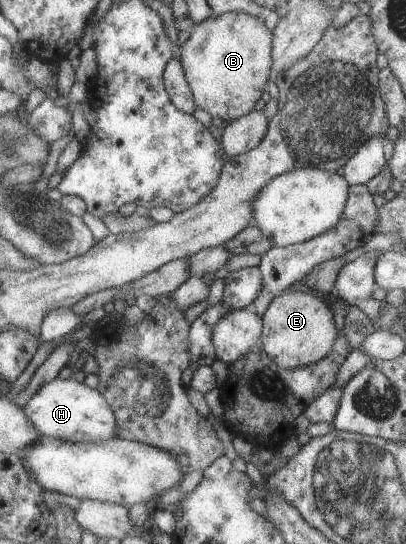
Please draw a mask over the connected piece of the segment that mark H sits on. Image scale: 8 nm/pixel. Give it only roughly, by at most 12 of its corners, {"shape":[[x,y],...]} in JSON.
{"shape":[[72,377],[38,386],[21,409],[39,435],[114,437],[97,389]]}

